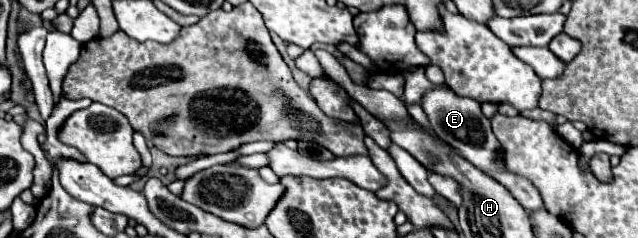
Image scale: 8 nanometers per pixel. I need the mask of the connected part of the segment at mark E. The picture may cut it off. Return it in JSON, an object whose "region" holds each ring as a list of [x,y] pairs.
{"region":[[[436,86],[428,94],[422,96],[420,106],[426,112],[428,122],[430,122],[432,130],[436,132],[436,136],[440,140],[450,144],[460,156],[464,156],[468,162],[472,162],[478,170],[486,172],[488,176],[492,176],[500,184],[504,184],[524,208],[542,208],[544,206],[536,186],[530,184],[530,180],[522,178],[520,174],[514,174],[514,172],[506,170],[506,166],[504,166],[504,162],[498,154],[500,152],[500,142],[496,140],[496,136],[490,128],[490,120],[482,114],[480,104],[474,102],[474,98],[458,96],[458,94],[454,94],[454,90],[446,88],[446,86]]]}

